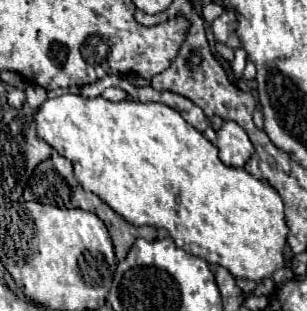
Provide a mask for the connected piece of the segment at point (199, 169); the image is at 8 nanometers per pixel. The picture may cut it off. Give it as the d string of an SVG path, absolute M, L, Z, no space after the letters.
M61 94L47 98L39 106L35 124L39 138L71 160L77 182L97 194L133 226L153 224L167 228L179 248L209 264L227 268L237 278L259 282L285 266L283 248L287 242L287 224L277 190L253 178L245 168L225 166L217 156L217 148L167 104L137 100L111 102L103 96L85 98L81 94Z

